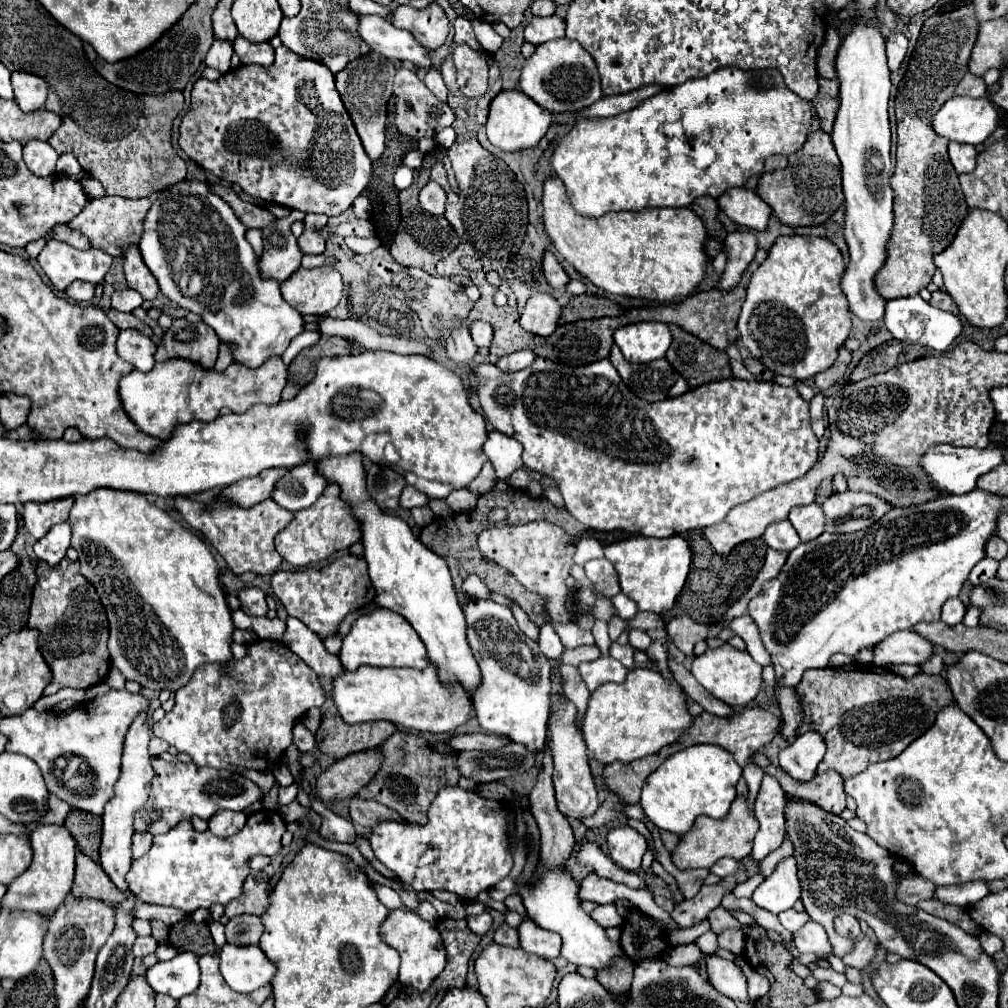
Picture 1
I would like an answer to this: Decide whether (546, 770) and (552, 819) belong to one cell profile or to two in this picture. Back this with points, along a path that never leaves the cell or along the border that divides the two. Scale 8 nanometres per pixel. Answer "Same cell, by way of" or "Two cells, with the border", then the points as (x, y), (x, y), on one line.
Same cell, by way of (546, 795)

